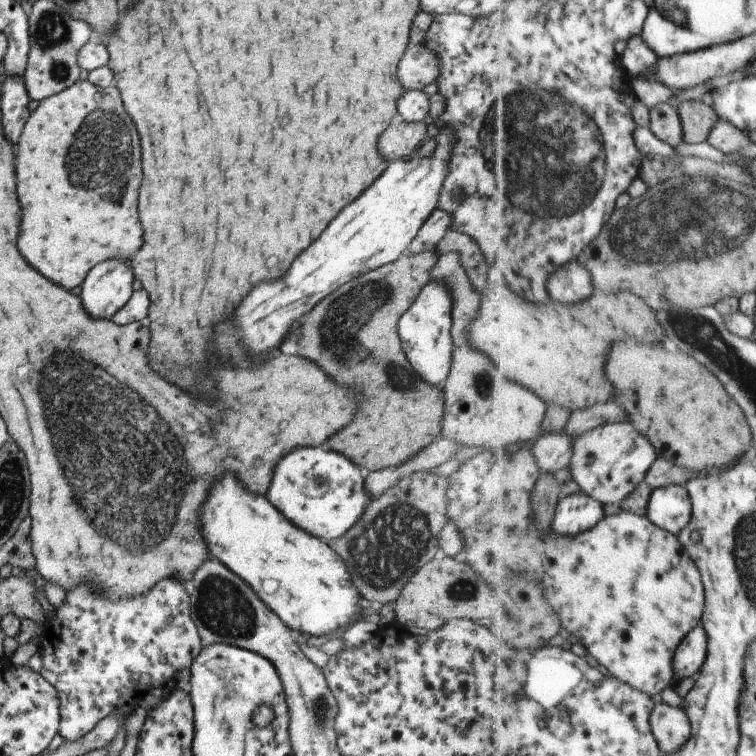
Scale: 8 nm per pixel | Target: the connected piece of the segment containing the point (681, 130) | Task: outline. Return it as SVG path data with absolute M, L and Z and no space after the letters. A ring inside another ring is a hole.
M670 102L651 109L651 129L668 144L678 147L685 141L685 128L681 112Z

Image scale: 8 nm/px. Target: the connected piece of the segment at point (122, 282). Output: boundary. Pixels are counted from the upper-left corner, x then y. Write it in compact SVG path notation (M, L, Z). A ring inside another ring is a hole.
M105 260L90 269L79 295L84 310L94 320L111 320L134 294L134 278L128 262Z

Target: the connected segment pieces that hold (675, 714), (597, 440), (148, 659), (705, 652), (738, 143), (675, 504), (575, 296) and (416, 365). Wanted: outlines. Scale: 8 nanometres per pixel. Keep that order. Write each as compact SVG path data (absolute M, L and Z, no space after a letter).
M658 701L652 714L652 728L664 754L680 750L692 736L690 715L682 708Z
M630 420L607 424L574 437L574 458L570 465L573 479L586 494L604 504L621 504L631 497L659 460L651 439L642 434Z
M176 576L160 580L142 596L126 596L112 601L88 584L80 584L66 592L62 608L56 608L45 618L38 634L41 675L58 692L60 698L60 728L62 742L74 742L86 736L94 726L110 714L130 712L142 707L152 710L174 689L176 674L187 668L203 649L200 632L190 610L190 585L176 582Z
M701 624L692 630L676 650L675 671L677 680L696 678L707 664L709 656L709 634Z
M721 120L714 127L708 142L726 154L742 152L753 144L748 132L744 132L742 128L727 120Z
M686 485L655 489L649 504L648 516L658 526L680 534L692 522L692 497Z
M577 259L568 262L548 280L551 298L564 304L576 304L595 294L596 286L586 270Z
M440 280L430 281L398 321L398 336L413 371L430 386L442 388L452 366L452 296Z

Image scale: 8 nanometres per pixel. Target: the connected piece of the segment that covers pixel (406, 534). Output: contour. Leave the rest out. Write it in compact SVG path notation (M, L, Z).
M432 471L404 476L396 486L368 502L364 514L341 538L331 539L330 548L344 560L352 584L365 603L396 605L408 579L440 554L438 534L448 523L446 514L447 477Z

